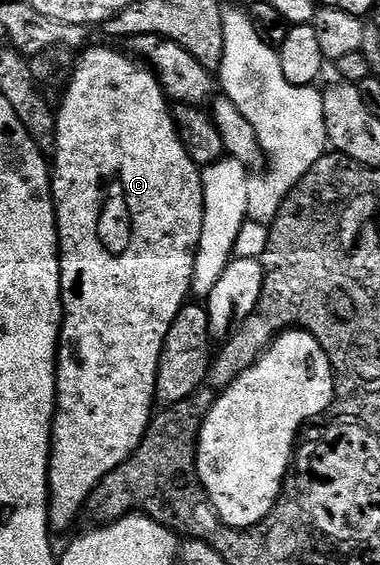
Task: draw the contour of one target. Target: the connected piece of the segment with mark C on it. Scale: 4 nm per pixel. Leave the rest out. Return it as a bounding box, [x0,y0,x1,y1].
[49,48,205,534]

